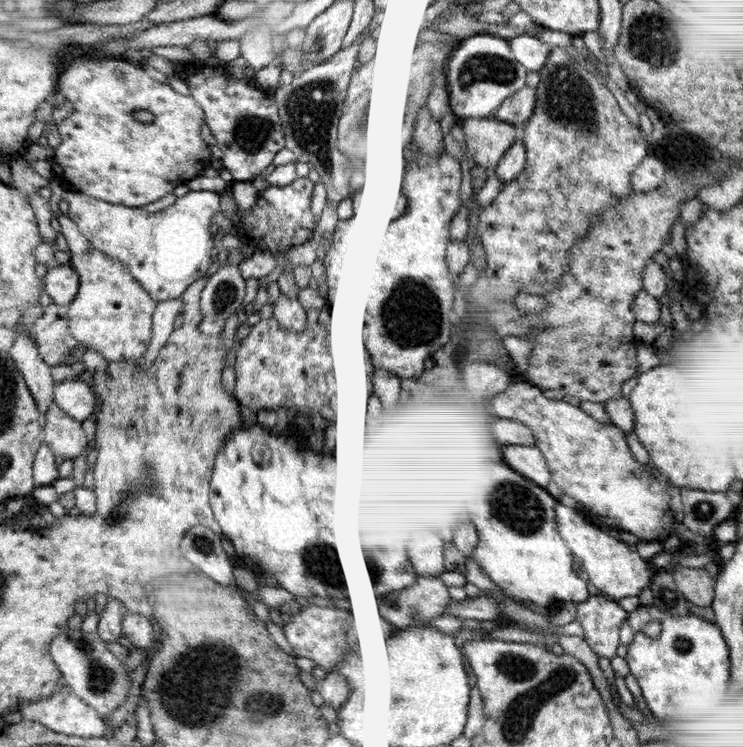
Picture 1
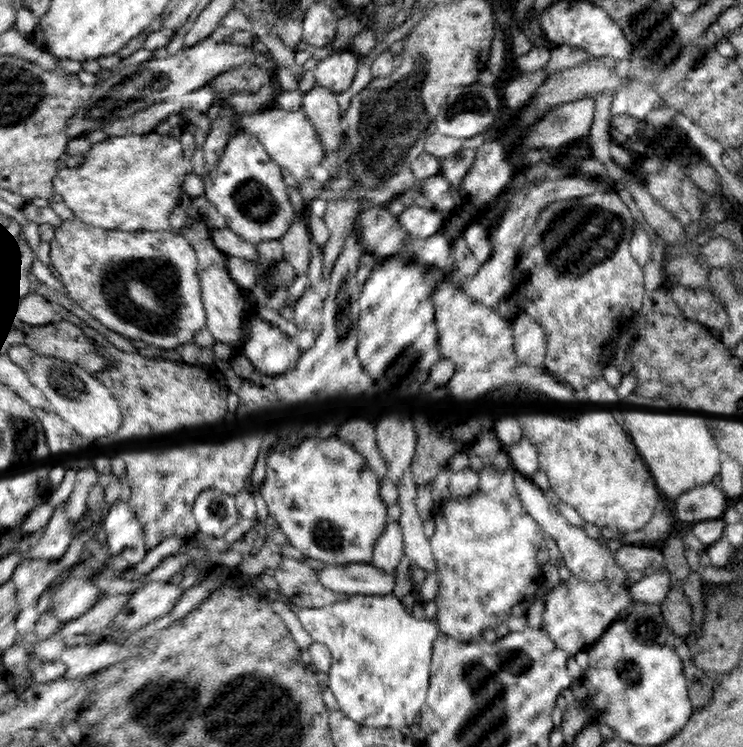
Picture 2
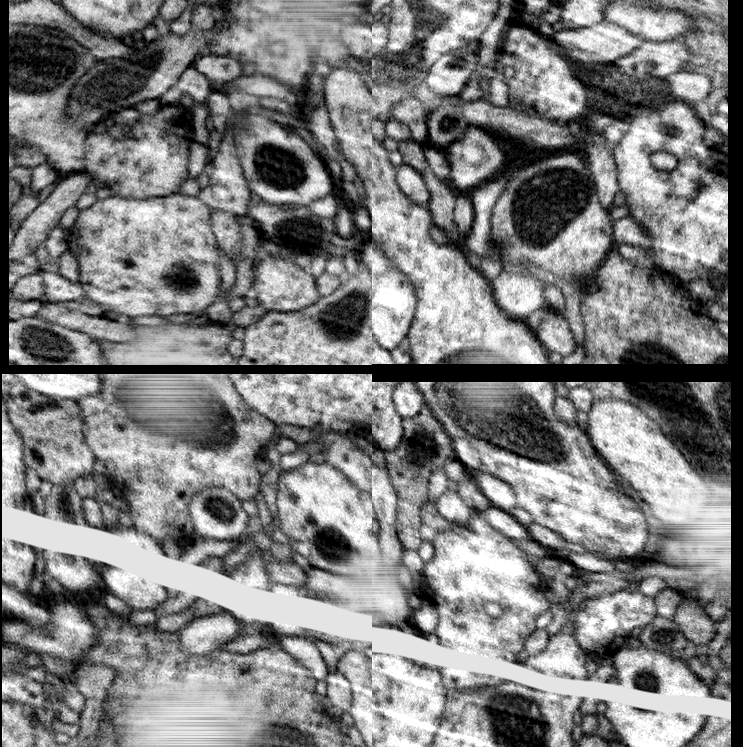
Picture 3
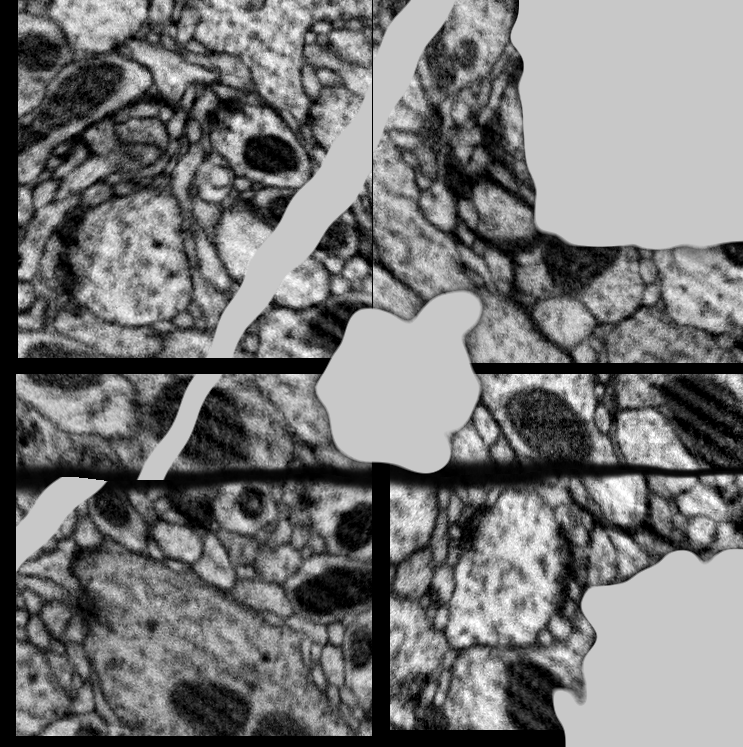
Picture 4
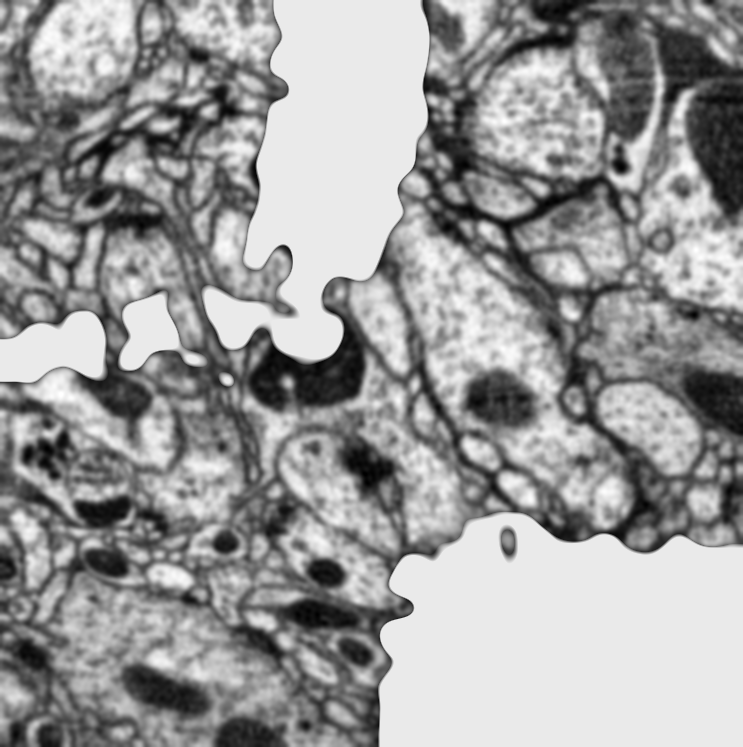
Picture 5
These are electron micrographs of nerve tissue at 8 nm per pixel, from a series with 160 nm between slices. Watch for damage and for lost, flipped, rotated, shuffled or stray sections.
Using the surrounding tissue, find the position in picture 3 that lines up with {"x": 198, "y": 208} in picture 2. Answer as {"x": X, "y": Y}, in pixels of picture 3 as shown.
{"x": 220, "y": 172}

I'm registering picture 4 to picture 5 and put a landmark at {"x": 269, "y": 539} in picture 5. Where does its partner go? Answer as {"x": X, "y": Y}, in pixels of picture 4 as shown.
{"x": 300, "y": 494}

